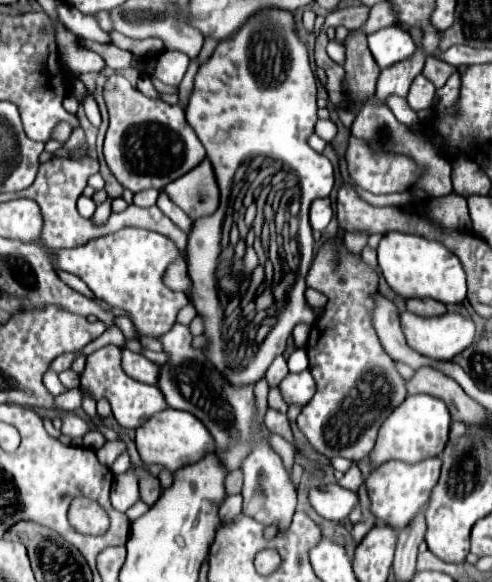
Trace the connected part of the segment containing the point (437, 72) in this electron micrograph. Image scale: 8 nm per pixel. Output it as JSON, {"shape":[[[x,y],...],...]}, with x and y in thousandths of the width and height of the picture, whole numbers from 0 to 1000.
{"shape":[[[878,96],[866,100],[866,113],[862,113],[862,120],[858,120],[858,127],[862,127],[870,137],[878,137],[886,151],[898,151],[898,148],[907,144],[907,137],[911,137],[923,124],[931,124],[927,113],[898,110],[894,103],[882,103]]]}

